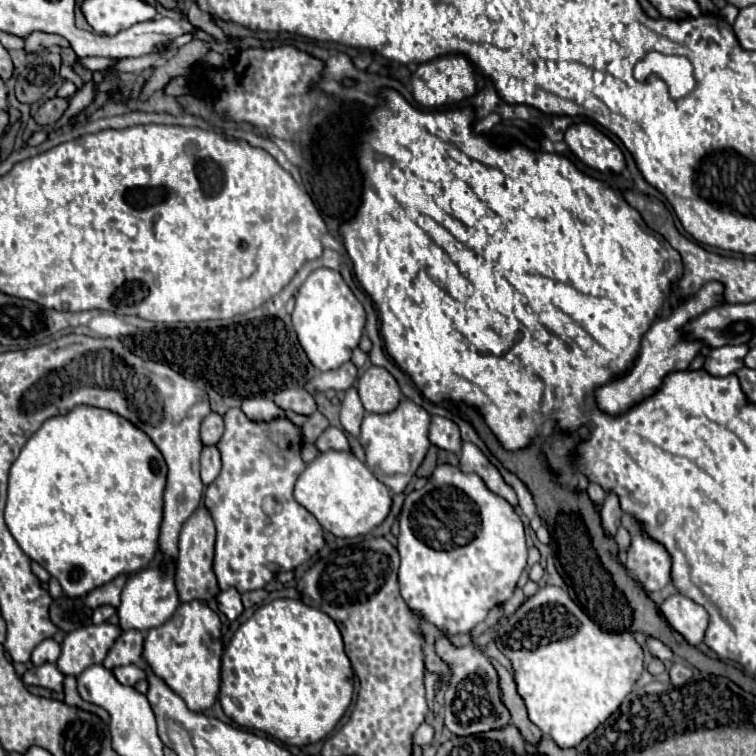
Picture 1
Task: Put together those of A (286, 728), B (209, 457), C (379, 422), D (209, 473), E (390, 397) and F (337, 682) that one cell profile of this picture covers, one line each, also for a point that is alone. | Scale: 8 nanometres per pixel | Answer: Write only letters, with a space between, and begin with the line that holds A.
A F
B D
C
E

